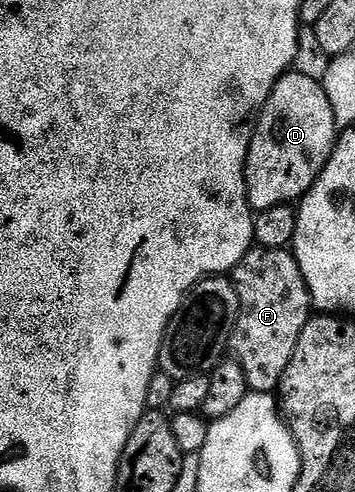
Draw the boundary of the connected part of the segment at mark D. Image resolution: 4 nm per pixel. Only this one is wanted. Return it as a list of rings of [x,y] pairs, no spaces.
[[[294,70],[273,86],[247,155],[247,200],[256,213],[303,199],[335,149],[337,125],[322,83]]]

